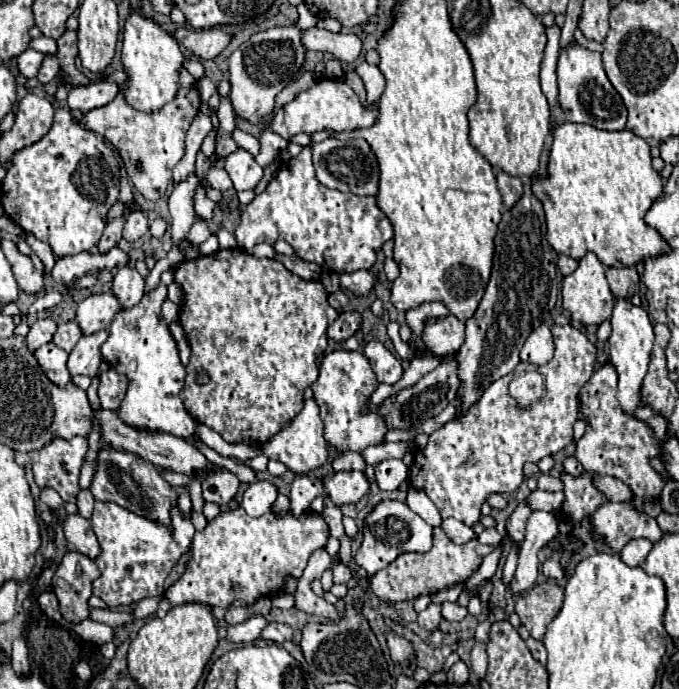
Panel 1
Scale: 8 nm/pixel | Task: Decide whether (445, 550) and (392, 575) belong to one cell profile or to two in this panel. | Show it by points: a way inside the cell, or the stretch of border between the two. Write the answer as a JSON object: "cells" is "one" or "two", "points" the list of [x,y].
{"cells":"one","points":[[419,563]]}

